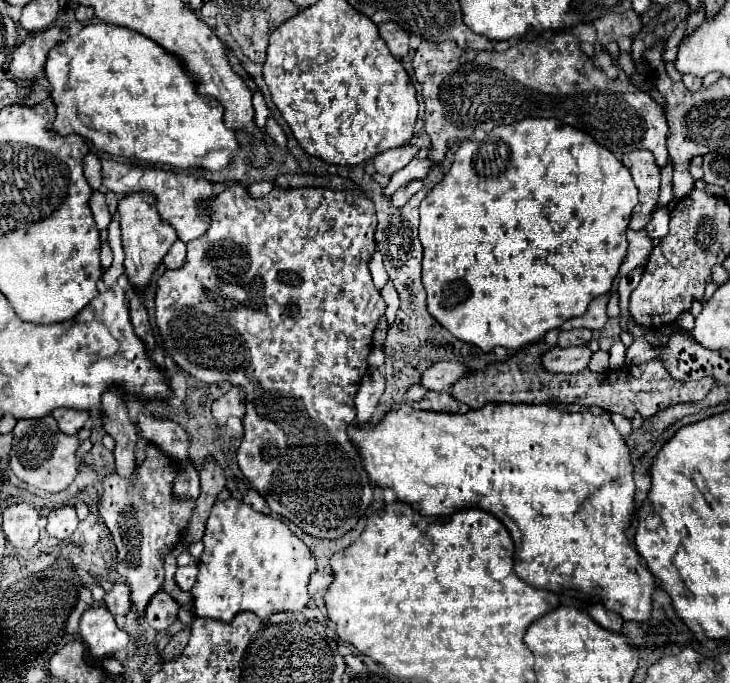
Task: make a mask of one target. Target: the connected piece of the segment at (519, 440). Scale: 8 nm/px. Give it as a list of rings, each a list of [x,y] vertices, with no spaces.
[[[487,404],[481,410],[469,410],[467,414],[437,414],[437,412],[425,412],[425,410],[413,410],[411,406],[399,406],[397,410],[391,410],[381,418],[381,422],[371,428],[371,424],[363,426],[349,426],[349,438],[359,448],[359,454],[363,458],[363,466],[369,474],[369,480],[373,480],[381,488],[393,488],[397,492],[397,498],[401,502],[407,502],[423,516],[451,516],[457,510],[465,508],[479,508],[489,514],[495,514],[497,520],[505,524],[509,530],[513,544],[515,544],[515,574],[535,586],[549,592],[563,592],[563,590],[577,590],[587,592],[586,603],[602,603],[608,610],[621,614],[623,620],[635,620],[635,622],[647,622],[651,620],[651,598],[657,588],[655,576],[643,566],[641,556],[633,548],[631,540],[627,538],[627,528],[631,526],[633,514],[637,510],[635,506],[635,482],[633,482],[633,464],[629,448],[623,440],[623,436],[613,426],[609,414],[595,416],[589,410],[579,412],[567,412],[553,408],[549,404],[529,406],[529,404]]]

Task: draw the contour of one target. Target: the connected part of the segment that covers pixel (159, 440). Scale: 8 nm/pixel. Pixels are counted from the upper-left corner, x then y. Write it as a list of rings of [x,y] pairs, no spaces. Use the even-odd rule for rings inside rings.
[[[137,416],[137,430],[149,442],[155,442],[163,452],[177,460],[189,458],[189,434],[175,420],[159,420],[153,416]]]

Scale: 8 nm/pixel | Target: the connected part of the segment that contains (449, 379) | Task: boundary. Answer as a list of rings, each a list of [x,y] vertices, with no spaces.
[[[437,362],[433,364],[421,378],[421,384],[429,390],[441,392],[441,390],[451,390],[451,386],[469,374],[469,368],[459,362]]]

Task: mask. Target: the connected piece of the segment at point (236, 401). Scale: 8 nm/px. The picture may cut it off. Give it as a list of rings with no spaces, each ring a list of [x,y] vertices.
[[[233,386],[225,396],[217,398],[211,404],[211,410],[213,410],[213,418],[221,426],[227,422],[229,416],[243,418],[243,414],[245,414],[245,394],[243,394],[243,390],[239,390],[237,386]]]

